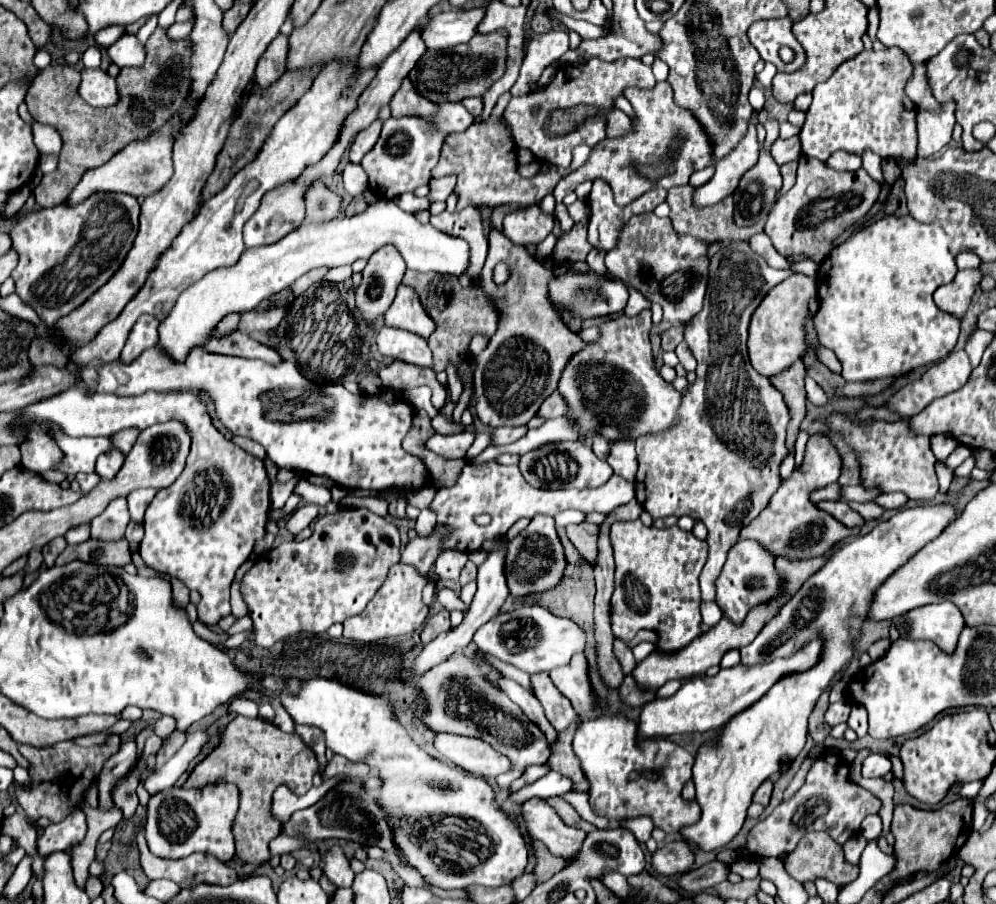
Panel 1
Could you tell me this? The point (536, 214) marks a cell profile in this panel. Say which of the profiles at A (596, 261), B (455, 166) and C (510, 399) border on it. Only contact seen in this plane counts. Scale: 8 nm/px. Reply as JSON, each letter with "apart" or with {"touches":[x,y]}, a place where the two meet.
{"A":"apart","B":{"touches":[529,203]},"C":{"touches":[512,241]}}

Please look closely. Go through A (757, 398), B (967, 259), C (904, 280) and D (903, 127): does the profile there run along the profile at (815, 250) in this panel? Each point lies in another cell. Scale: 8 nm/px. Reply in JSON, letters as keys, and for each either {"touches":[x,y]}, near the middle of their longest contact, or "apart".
{"A":{"touches":[813,260]},"B":"apart","C":{"touches":[828,256]},"D":{"touches":[814,157]}}

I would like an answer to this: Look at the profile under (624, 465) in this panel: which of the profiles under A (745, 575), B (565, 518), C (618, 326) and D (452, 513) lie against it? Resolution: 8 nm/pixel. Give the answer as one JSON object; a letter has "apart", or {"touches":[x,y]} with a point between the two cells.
{"A":"apart","B":"apart","C":{"touches":[622,440]},"D":{"touches":[623,477]}}

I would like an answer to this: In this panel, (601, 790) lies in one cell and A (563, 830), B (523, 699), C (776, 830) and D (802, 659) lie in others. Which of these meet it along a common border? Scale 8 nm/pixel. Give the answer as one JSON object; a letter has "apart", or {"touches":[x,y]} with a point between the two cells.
{"A":"apart","B":"apart","C":"apart","D":{"touches":[648,737]}}

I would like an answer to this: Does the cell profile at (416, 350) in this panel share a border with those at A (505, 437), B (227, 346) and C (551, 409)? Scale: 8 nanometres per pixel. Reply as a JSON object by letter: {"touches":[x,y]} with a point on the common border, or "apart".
{"A":"apart","B":"apart","C":"apart"}

